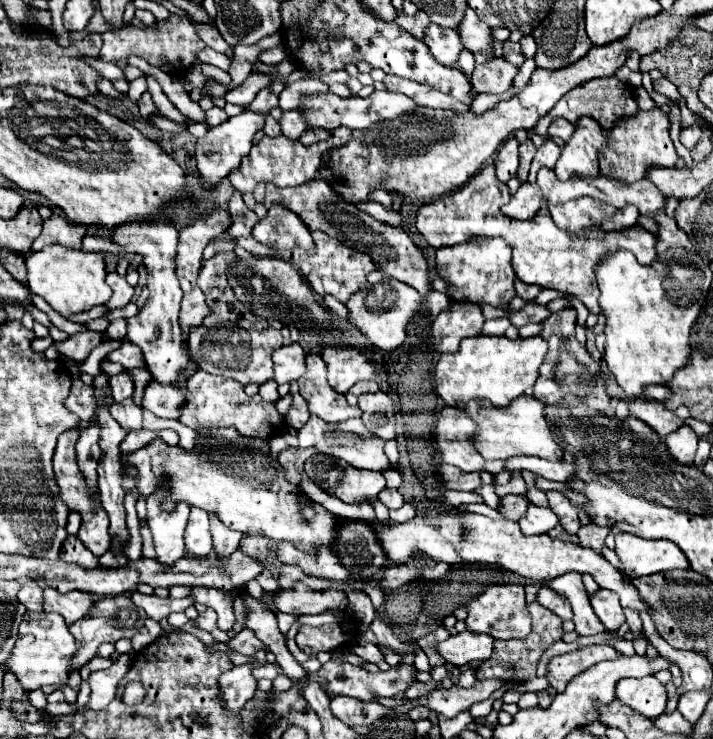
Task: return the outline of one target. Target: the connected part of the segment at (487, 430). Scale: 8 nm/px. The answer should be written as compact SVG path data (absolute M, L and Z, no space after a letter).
M521 394L507 408L491 408L491 404L471 402L461 408L479 424L475 446L485 460L509 460L513 456L537 456L551 462L563 462L563 448L555 440L555 424L545 416L545 404L535 396Z

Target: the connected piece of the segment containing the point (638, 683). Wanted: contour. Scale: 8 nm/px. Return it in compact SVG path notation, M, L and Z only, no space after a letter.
M655 676L623 678L617 682L617 700L647 718L657 718L665 710L667 692Z

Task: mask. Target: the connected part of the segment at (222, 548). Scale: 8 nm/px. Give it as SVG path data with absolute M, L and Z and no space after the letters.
M211 514L211 534L213 534L213 546L215 546L215 552L219 558L223 556L229 556L237 550L239 546L239 540L243 534L239 532L233 532L233 530L227 530L221 520L217 520L213 514Z

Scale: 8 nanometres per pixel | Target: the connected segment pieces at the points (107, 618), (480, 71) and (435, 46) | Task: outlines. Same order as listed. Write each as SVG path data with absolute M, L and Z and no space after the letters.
M117 596L117 598L103 598L103 600L99 600L93 616L89 616L85 620L77 620L69 628L73 632L73 636L79 636L79 656L75 658L75 668L85 666L87 660L91 660L95 656L97 646L101 642L113 642L115 644L119 638L135 636L135 632L143 628L145 618L147 618L145 610L135 608L135 604L129 600L129 596Z
M495 58L484 64L476 64L470 81L479 94L503 94L518 71L519 67L509 64L505 58Z
M429 24L423 42L429 46L431 54L447 66L455 66L459 54L465 50L461 36L457 30L451 28L439 28L437 24Z

